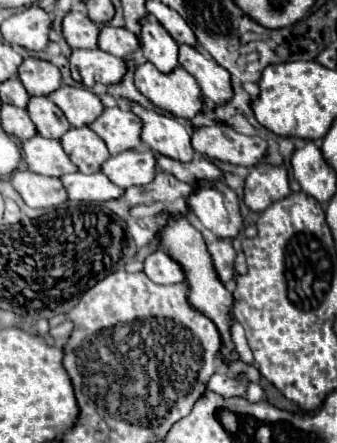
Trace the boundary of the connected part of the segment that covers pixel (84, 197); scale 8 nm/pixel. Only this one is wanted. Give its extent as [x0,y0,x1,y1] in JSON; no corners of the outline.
[60,174,124,202]

